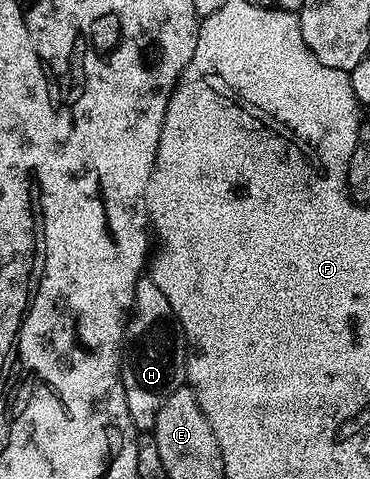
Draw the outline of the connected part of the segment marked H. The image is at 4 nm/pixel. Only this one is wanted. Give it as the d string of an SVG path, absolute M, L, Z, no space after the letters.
M141 276L136 281L134 300L128 316L128 325L124 327L124 345L120 348L120 379L126 392L126 408L130 408L130 420L137 431L155 431L158 412L162 404L175 390L185 385L186 375L190 369L190 343L184 338L184 329L162 288L154 284L150 276Z

